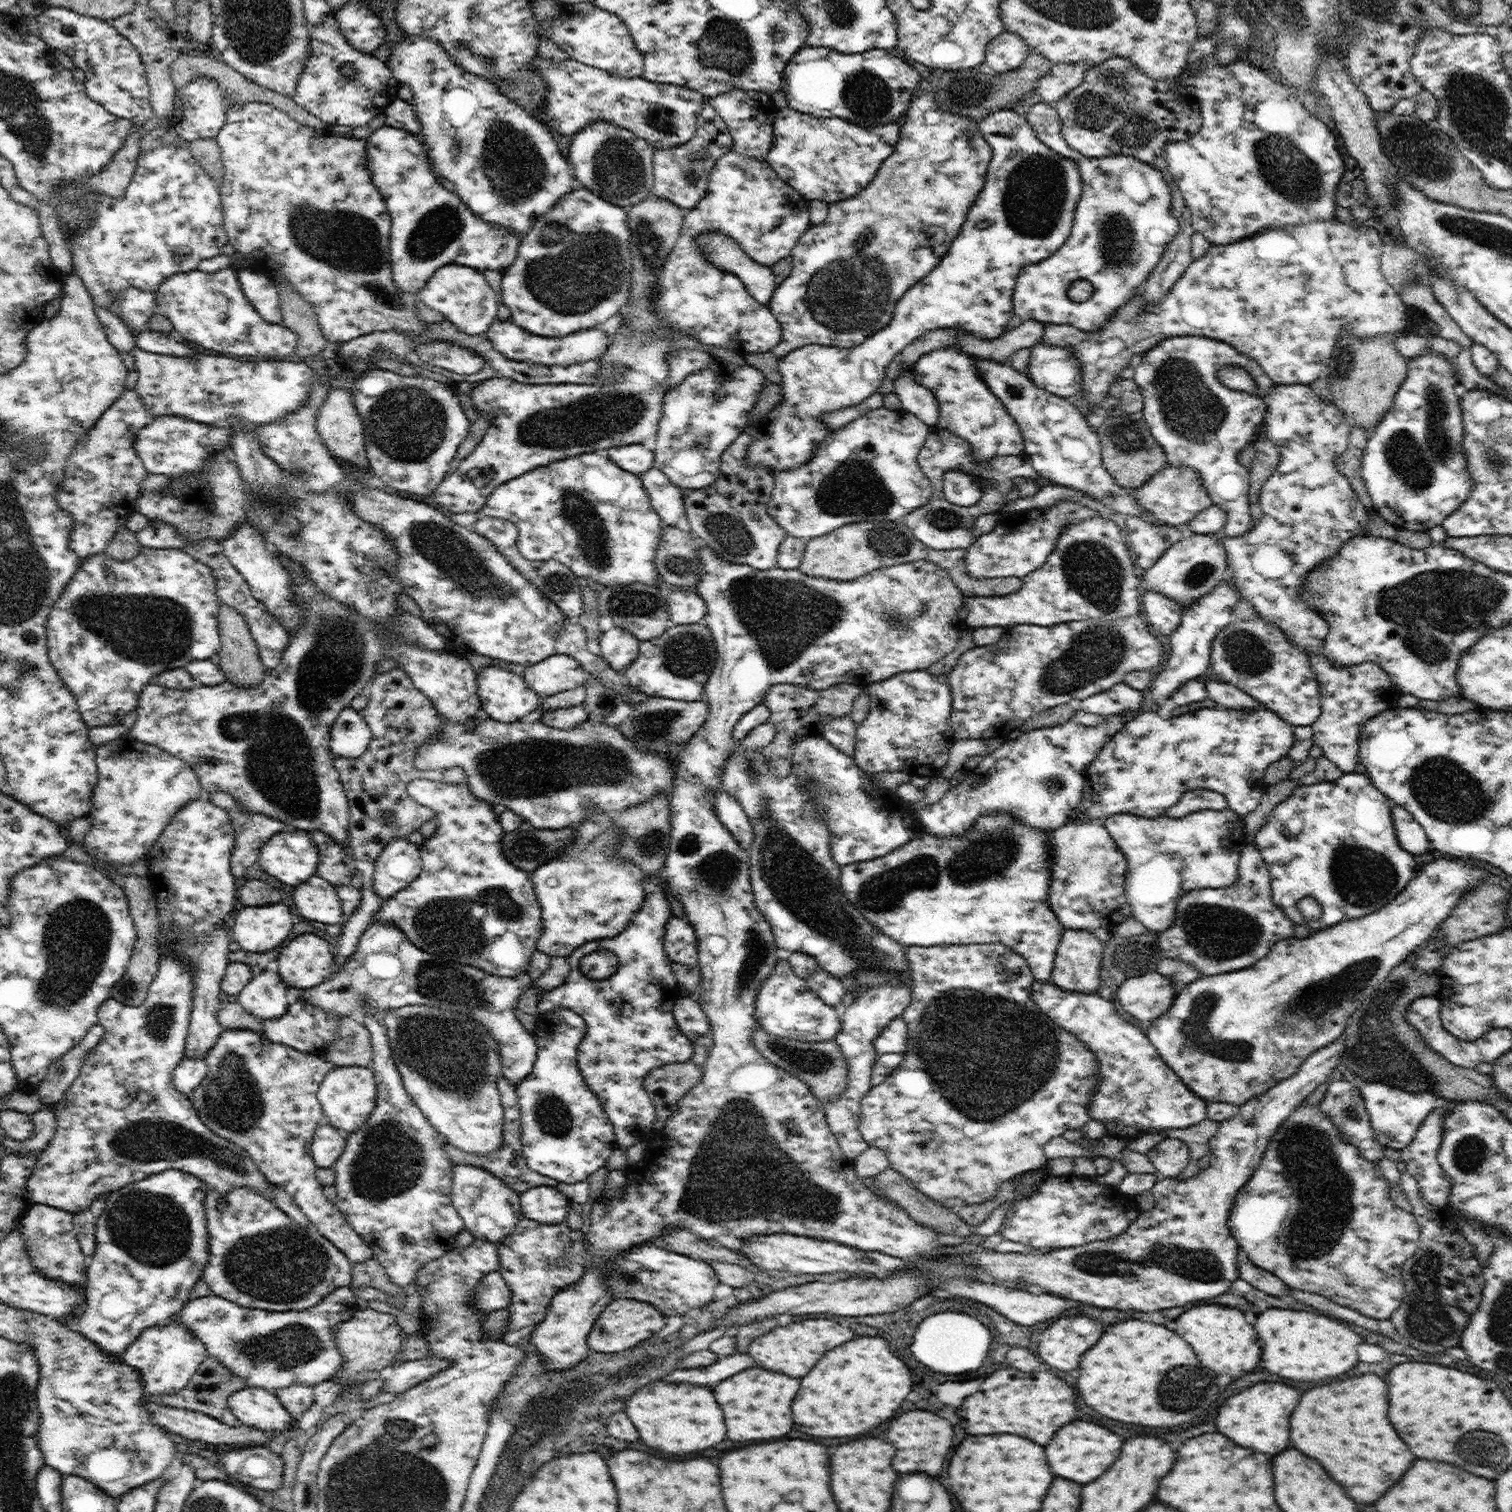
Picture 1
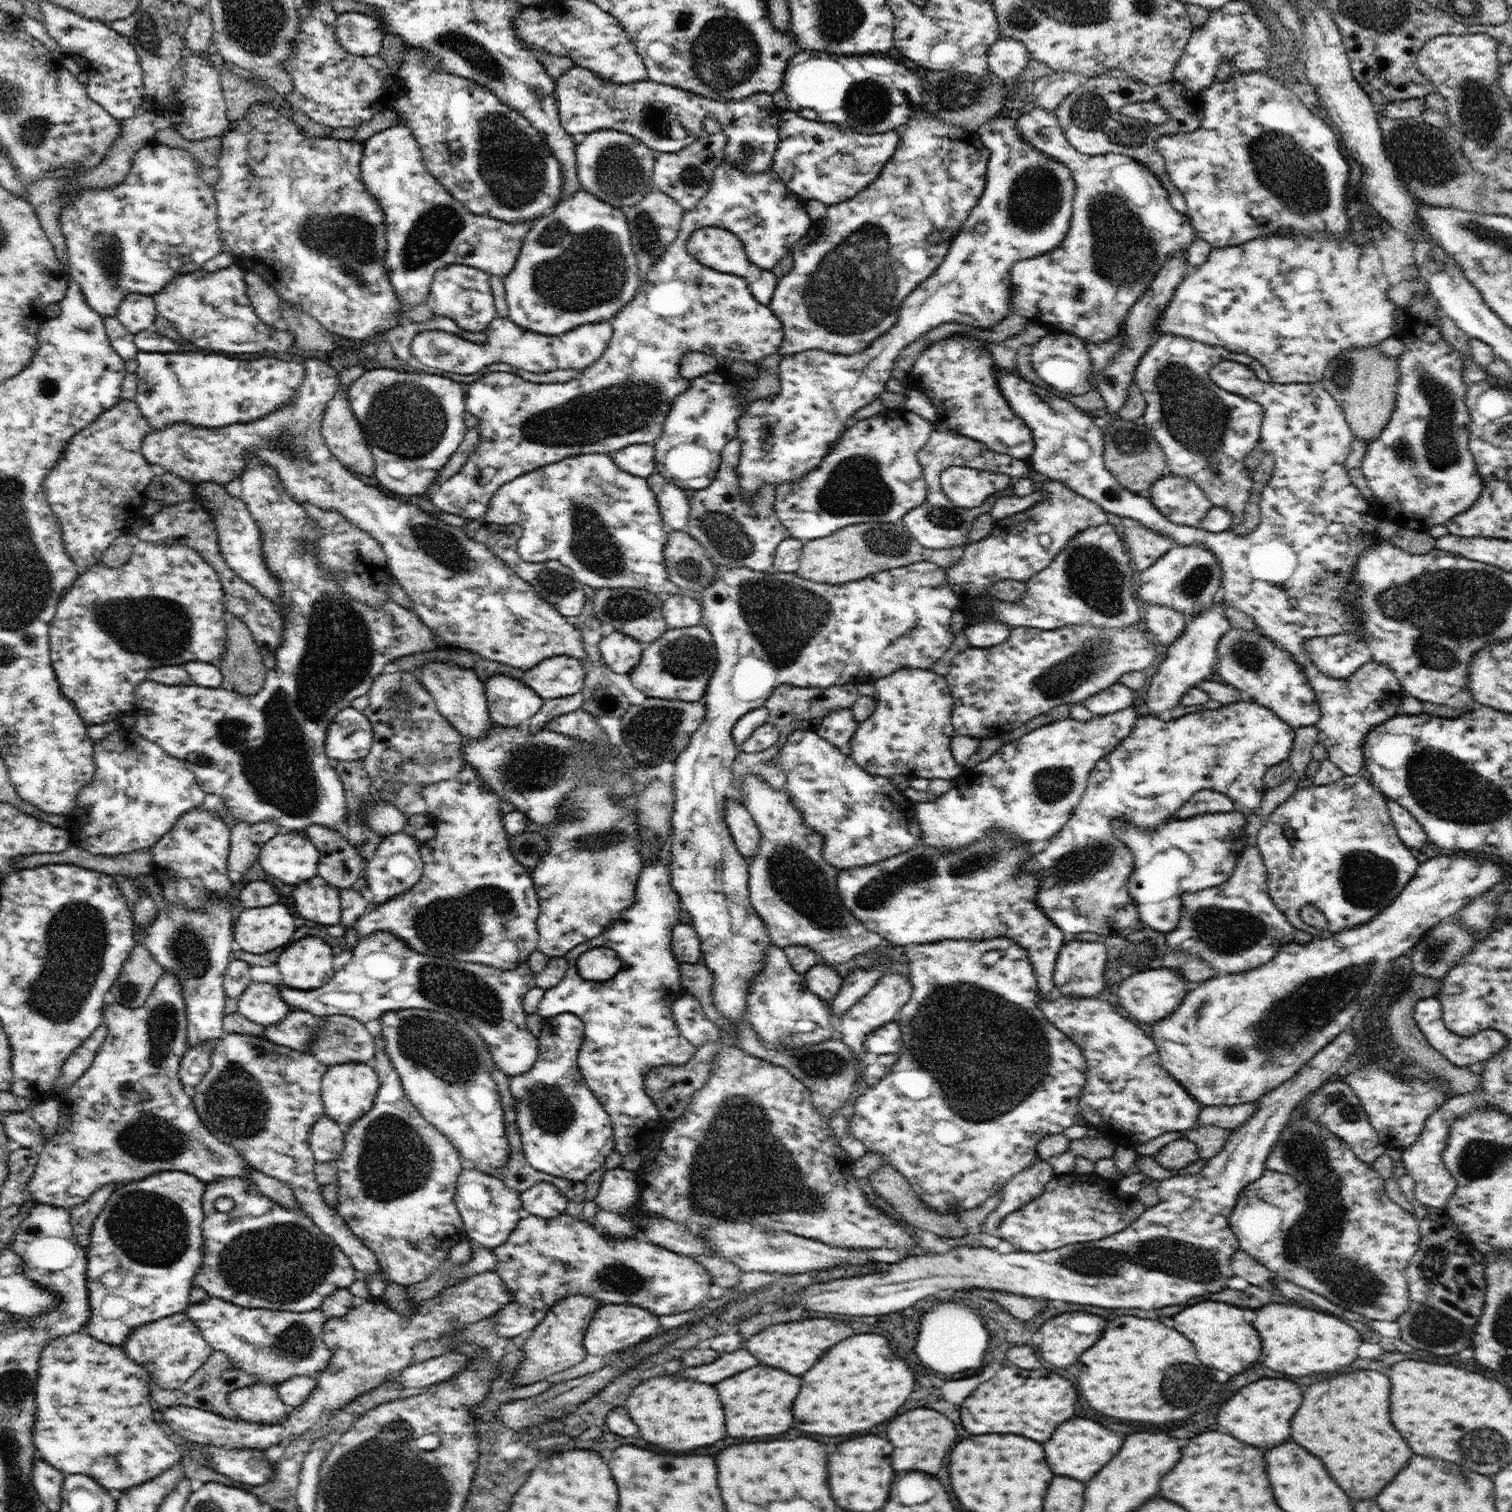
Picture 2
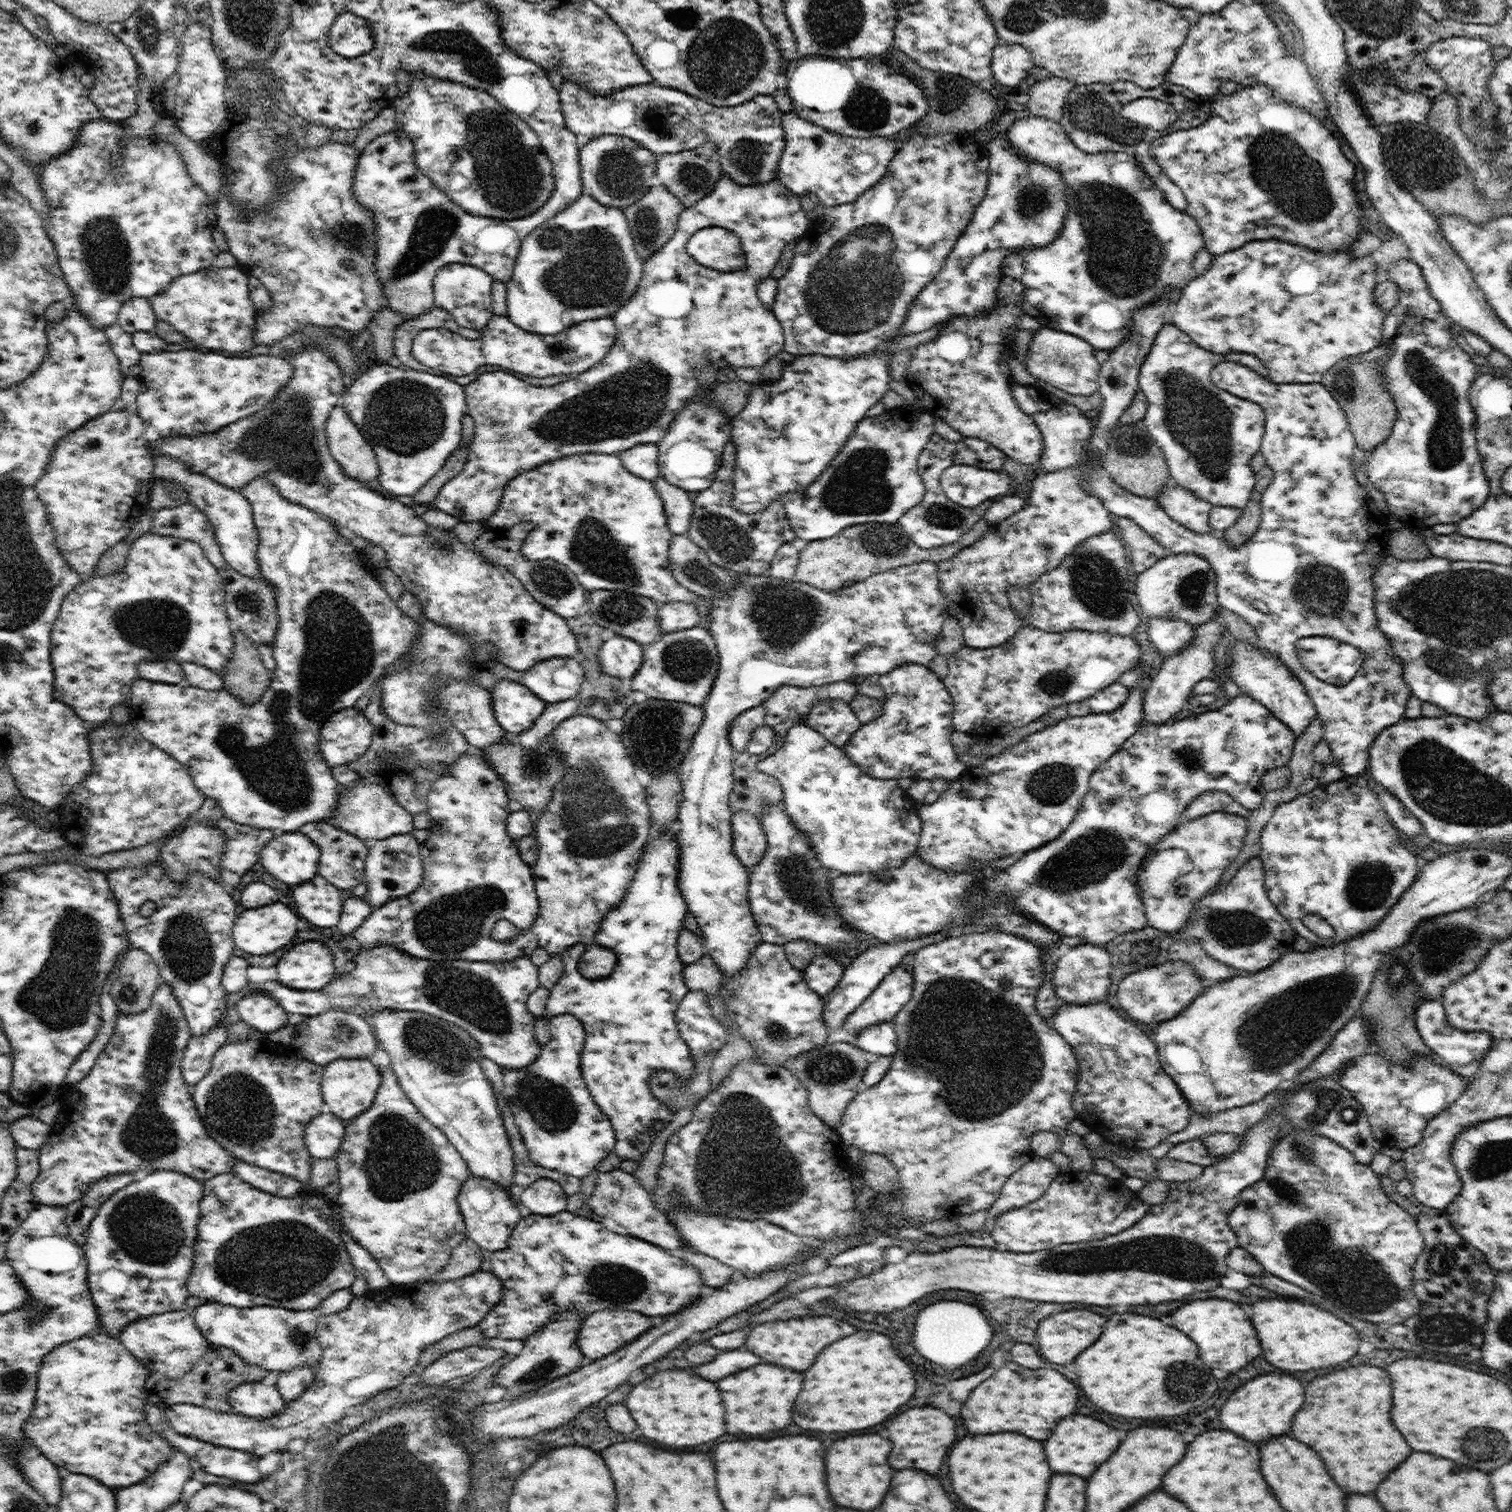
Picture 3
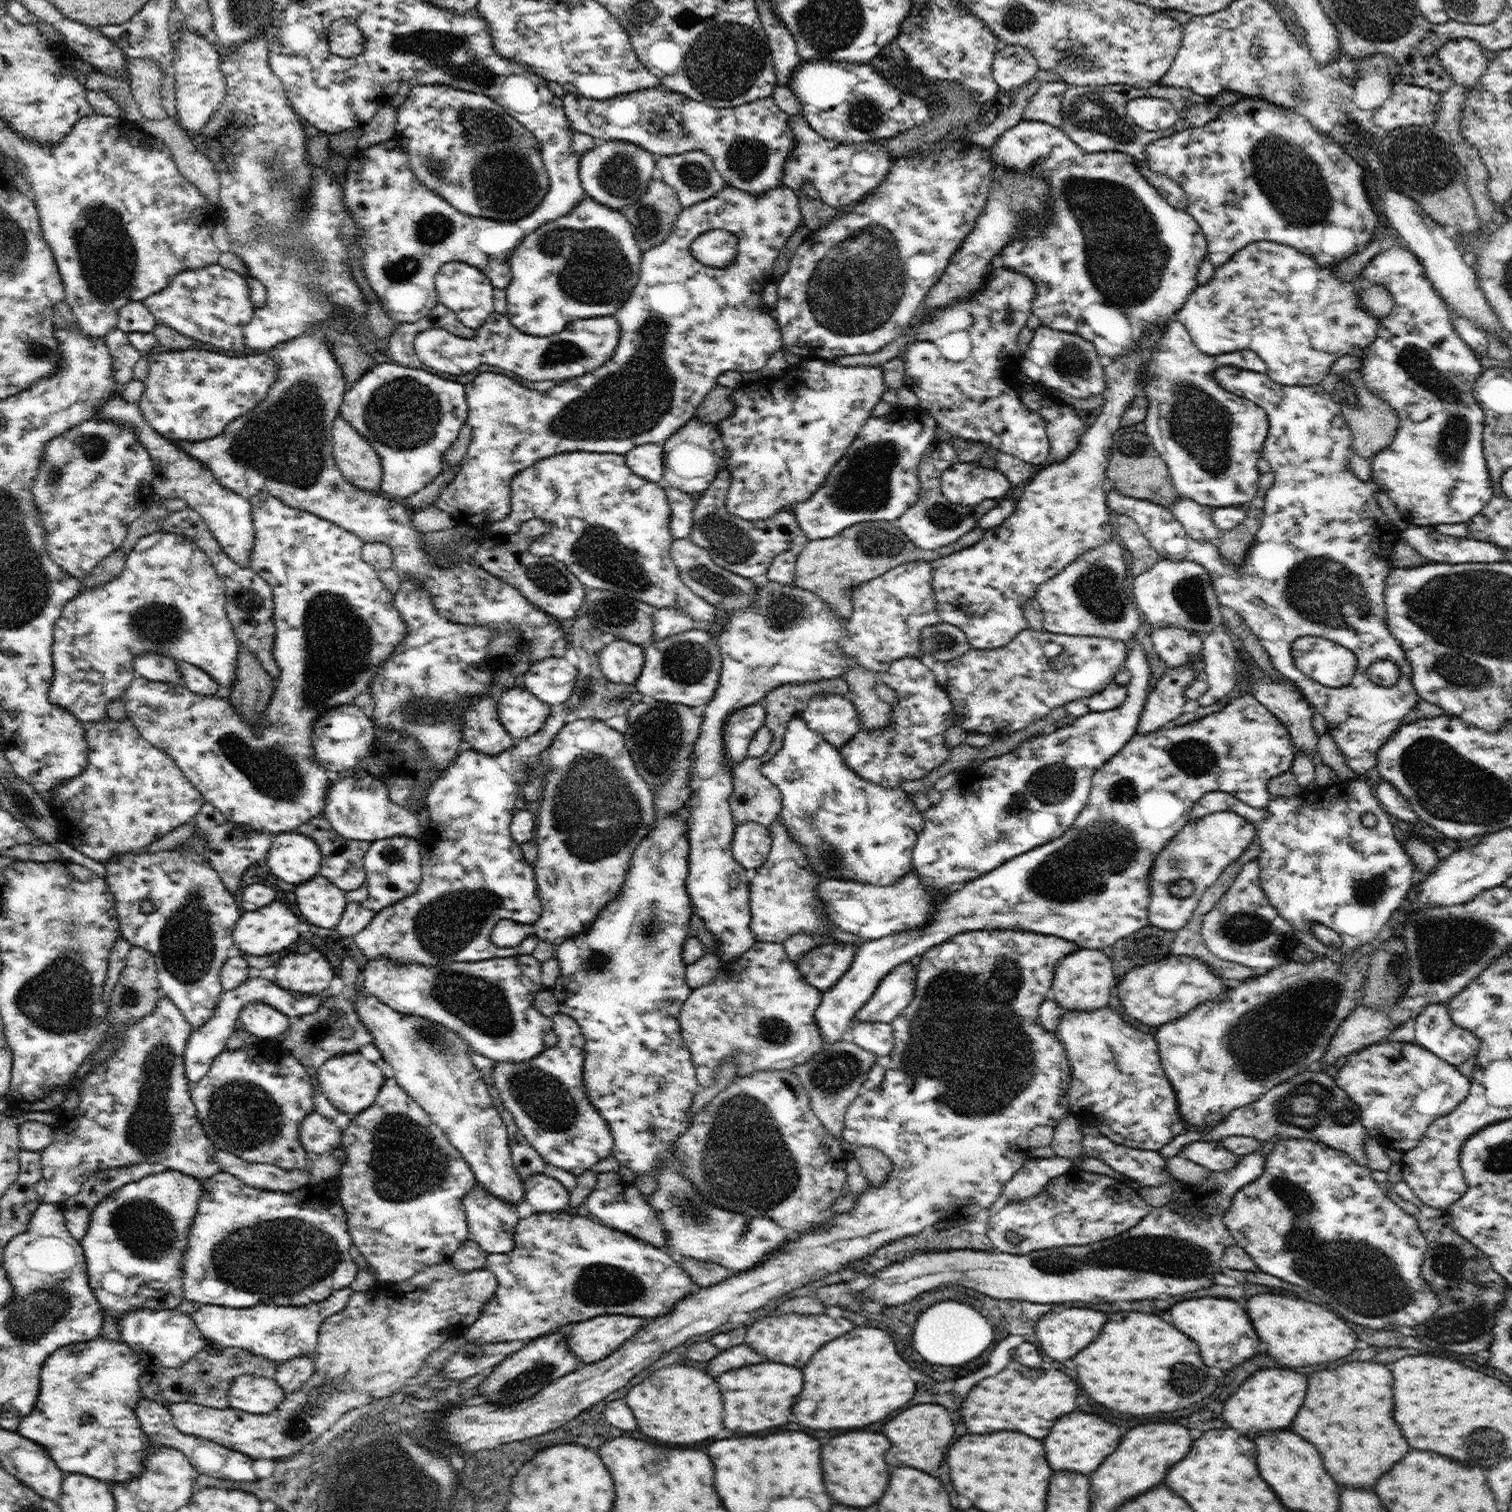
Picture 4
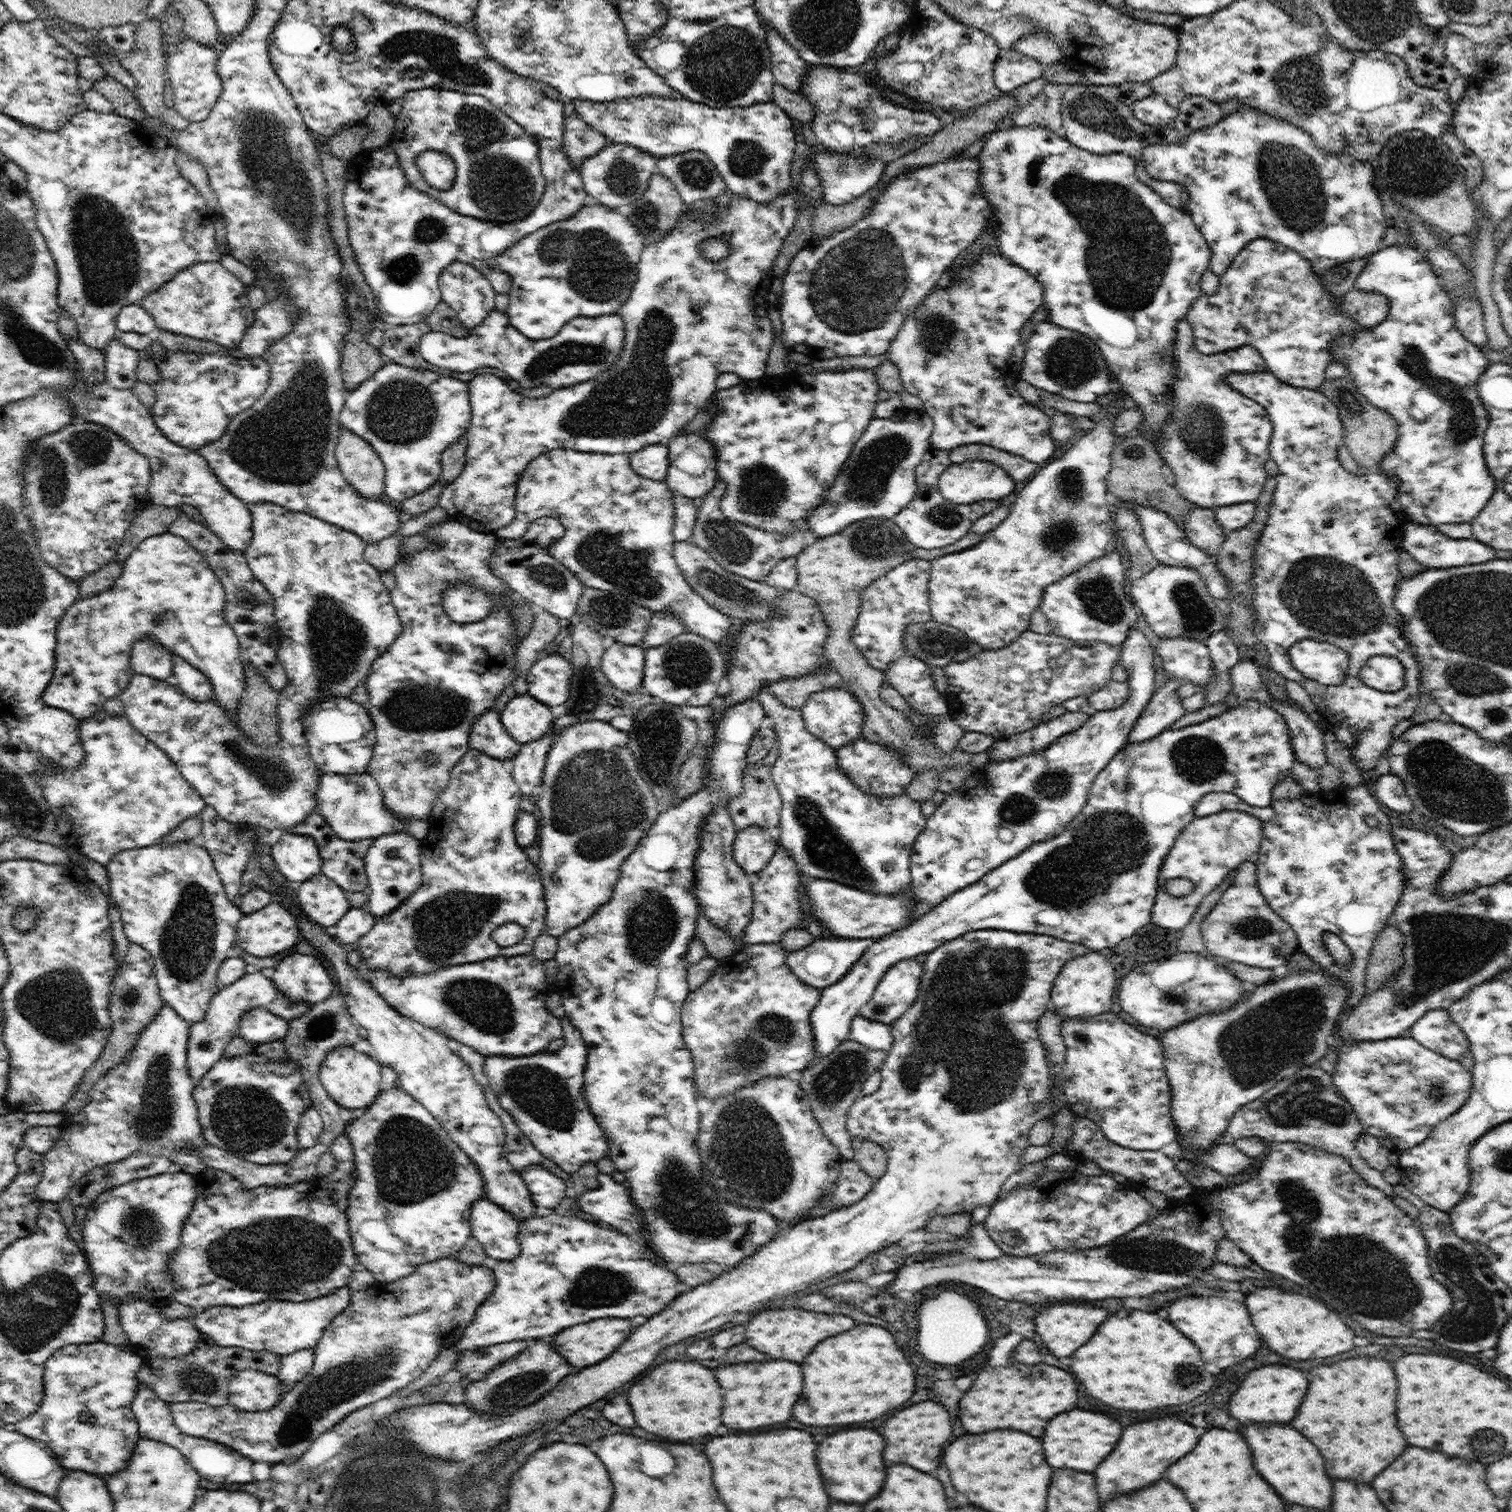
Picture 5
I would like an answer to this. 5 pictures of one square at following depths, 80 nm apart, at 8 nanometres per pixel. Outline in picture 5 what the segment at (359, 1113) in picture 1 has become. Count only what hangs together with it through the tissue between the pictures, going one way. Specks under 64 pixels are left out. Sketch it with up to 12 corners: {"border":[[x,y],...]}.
{"border":[[352,1045],[328,1051],[319,1080],[357,1114],[380,1095],[379,1061]]}

